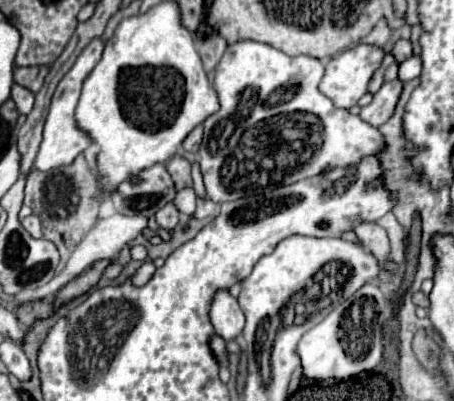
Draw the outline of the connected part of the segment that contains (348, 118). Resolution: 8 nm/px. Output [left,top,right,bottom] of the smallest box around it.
[198,39,380,203]

